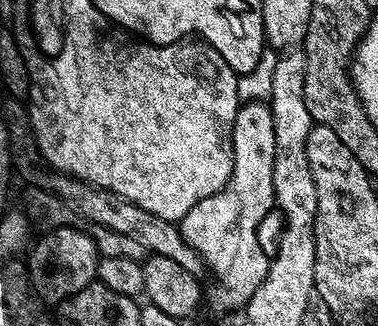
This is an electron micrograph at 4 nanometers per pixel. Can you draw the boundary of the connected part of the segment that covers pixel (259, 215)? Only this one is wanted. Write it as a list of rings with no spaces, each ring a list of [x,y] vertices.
[[[268,102],[245,103],[237,108],[233,126],[233,168],[227,185],[219,193],[199,201],[179,221],[181,235],[201,254],[202,264],[213,270],[217,278],[218,291],[213,299],[217,303],[230,303],[237,309],[244,308],[249,298],[263,285],[267,277],[270,256],[261,248],[261,239],[257,236],[257,226],[274,210],[273,174],[275,173],[275,121]]]

